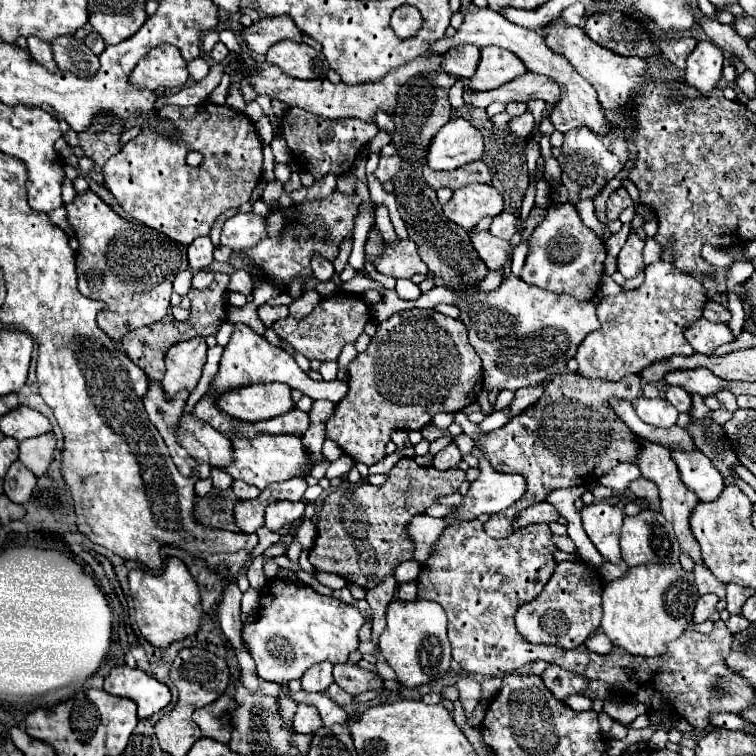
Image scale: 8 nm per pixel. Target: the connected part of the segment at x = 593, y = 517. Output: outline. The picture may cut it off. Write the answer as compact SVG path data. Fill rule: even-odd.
M604 500L586 506L580 514L584 530L602 558L612 564L620 564L620 528L624 520L622 508Z

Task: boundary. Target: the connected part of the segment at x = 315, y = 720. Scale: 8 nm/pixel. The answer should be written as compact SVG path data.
M298 704L298 712L294 716L292 728L294 732L302 732L302 734L312 734L320 728L320 716L316 712L316 708L308 706L308 704Z

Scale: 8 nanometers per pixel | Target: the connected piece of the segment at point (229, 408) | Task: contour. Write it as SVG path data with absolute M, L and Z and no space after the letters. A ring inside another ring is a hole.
M254 384L238 392L226 392L218 404L230 416L258 422L294 410L290 394L292 388L288 384Z

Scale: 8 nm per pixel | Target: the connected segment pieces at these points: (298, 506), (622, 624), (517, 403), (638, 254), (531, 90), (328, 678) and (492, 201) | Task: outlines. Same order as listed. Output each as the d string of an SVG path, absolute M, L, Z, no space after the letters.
M272 502L266 508L266 528L272 532L282 530L286 524L294 524L304 516L304 502Z
M644 564L630 568L622 578L612 580L602 592L602 630L610 642L634 656L660 656L668 652L668 644L678 640L692 622L698 590L694 574L682 566Z
M538 384L538 386L532 386L532 388L520 388L514 392L514 400L512 404L508 406L510 408L510 418L518 416L520 412L524 412L530 404L534 404L544 392L544 386Z
M630 234L624 248L618 254L618 270L624 278L634 278L644 270L644 258L642 258L642 250L644 250L644 240L638 238L638 234Z
M526 72L494 90L486 90L486 92L466 90L464 102L478 106L478 108L486 108L492 102L510 104L510 102L528 102L532 98L544 100L548 104L558 104L560 96L562 96L562 88L558 86L556 80L542 76L542 74Z
M320 662L314 664L302 678L302 690L306 692L326 692L326 688L334 682L332 678L332 664L330 662Z
M468 184L458 188L444 206L444 214L464 230L472 230L482 218L494 218L504 212L504 200L494 186Z

